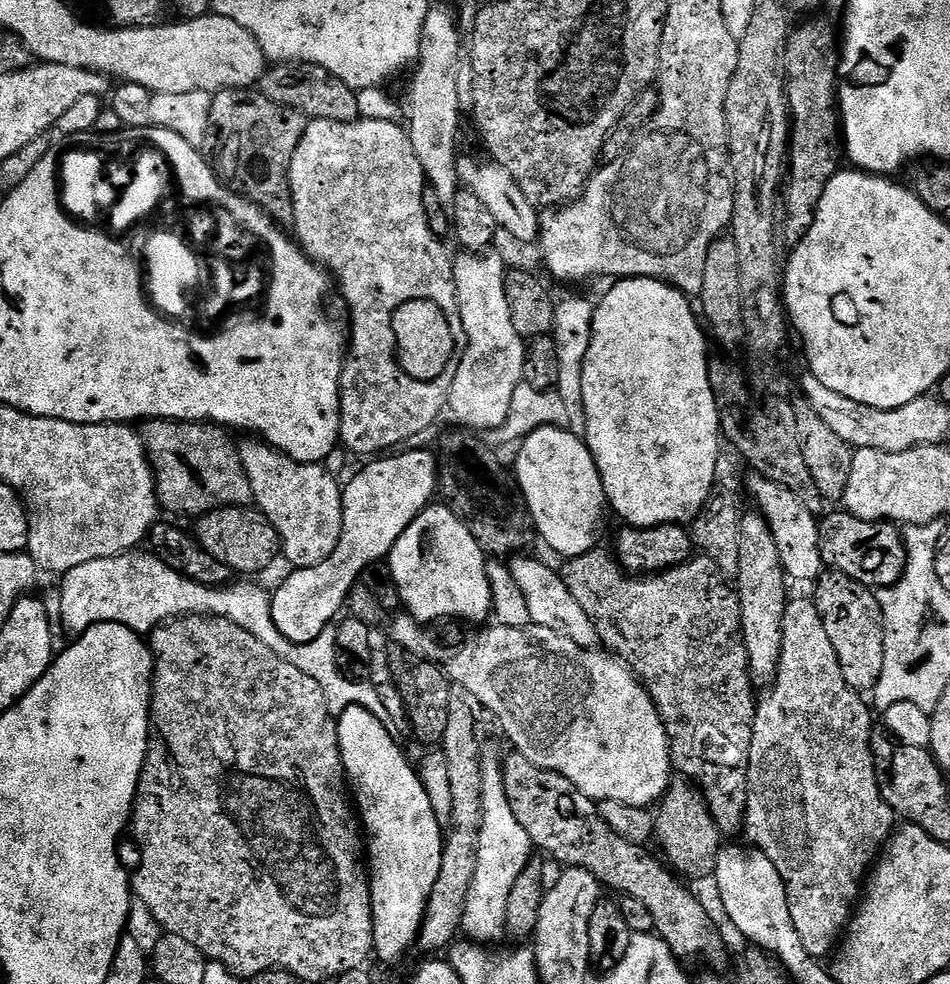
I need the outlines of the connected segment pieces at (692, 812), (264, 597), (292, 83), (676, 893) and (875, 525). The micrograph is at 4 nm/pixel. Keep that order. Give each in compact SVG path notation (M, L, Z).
M673 777L667 792L664 793L664 799L659 801L659 808L660 812L657 811L655 813L656 830L654 836L657 841L660 839L661 850L659 849L659 851L663 854L667 863L684 878L688 878L686 876L693 876L696 880L704 880L707 876L708 879L715 877L718 854L722 847L722 834L710 814L708 803L704 800L704 796L699 788L685 777Z
M133 550L122 556L102 558L98 562L86 562L86 566L74 566L74 570L63 573L61 580L64 581L60 584L60 620L64 623L65 630L72 632L71 634L79 634L96 624L121 624L131 632L151 634L161 624L181 616L226 618L230 622L234 622L234 626L242 626L242 630L246 630L246 634L254 634L254 638L258 638L258 642L270 646L270 650L274 650L274 654L278 654L282 658L286 658L286 662L298 666L298 670L302 670L302 674L310 674L310 678L314 678L314 682L318 682L318 686L322 686L322 694L326 694L326 706L332 716L338 718L347 708L365 708L377 714L383 713L384 707L382 702L378 702L378 694L373 690L371 683L364 680L350 680L340 671L336 661L335 627L329 626L325 632L318 634L318 638L314 638L314 642L305 644L290 642L286 638L286 634L282 634L278 630L278 626L274 626L272 597L269 589L259 588L258 585L252 584L256 582L244 582L248 584L229 582L222 588L207 588L186 578L181 572L174 571L170 566L166 566L166 562L162 562L154 554L145 552L144 550Z
M277 63L269 67L261 76L258 90L274 102L298 110L309 120L350 122L360 119L357 89L346 86L346 82L334 78L330 70L322 70L322 66Z
M515 750L509 751L509 756L503 757L504 785L506 786L506 798L510 802L510 810L514 810L514 818L522 825L522 830L530 834L533 845L545 857L557 860L563 866L569 868L581 868L590 874L605 889L613 888L616 892L622 892L625 897L636 899L650 910L654 918L655 935L670 946L670 950L681 962L687 960L716 960L724 952L724 944L720 941L720 932L712 925L704 904L687 888L675 871L659 855L651 856L645 845L635 844L622 834L610 830L610 826L602 818L597 801L592 800L570 778L562 778L562 774L554 774L545 768L534 766L524 755Z
M847 510L839 511L829 511L823 517L825 520L819 521L818 546L824 568L846 574L854 578L854 582L865 584L873 590L897 584L906 570L908 561L908 545L905 537L900 537L901 529L891 522L863 520L851 516Z

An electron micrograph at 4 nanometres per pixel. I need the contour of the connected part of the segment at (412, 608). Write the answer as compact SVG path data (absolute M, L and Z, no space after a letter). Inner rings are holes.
M436 502L420 512L414 522L398 538L392 547L392 555L387 557L392 568L398 600L405 604L407 615L421 622L428 620L469 620L472 624L483 625L484 619L492 616L492 591L488 577L489 561L478 546L474 534L443 503Z

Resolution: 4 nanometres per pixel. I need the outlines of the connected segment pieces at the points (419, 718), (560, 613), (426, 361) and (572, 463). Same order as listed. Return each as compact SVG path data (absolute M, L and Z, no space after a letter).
M397 644L389 647L388 657L392 677L402 694L402 702L406 702L408 721L412 727L411 735L417 736L424 744L439 745L446 734L446 714L453 690L447 671L441 665L439 668L439 663L418 658L418 654L410 654L410 650Z
M520 554L511 561L514 582L518 582L522 595L526 598L526 606L530 609L532 623L554 630L558 634L566 634L570 642L578 642L578 646L595 649L600 644L600 635L596 633L594 622L590 622L590 614L578 606L574 594L566 586L563 575L556 572L548 564L535 560L529 554Z
M440 302L404 304L396 316L392 359L403 375L412 374L414 378L422 380L438 380L444 376L450 362L454 362L452 356L464 352L467 345L466 330L454 326L450 320L450 310L442 308Z
M542 428L534 430L529 436L525 437L518 444L520 453L516 456L516 468L514 467L514 475L516 483L519 484L522 494L528 503L528 509L532 515L532 522L535 531L563 558L571 558L574 556L581 556L590 551L591 548L597 547L601 543L600 535L604 532L604 527L608 524L608 516L610 517L610 509L608 507L608 499L606 498L606 490L602 486L602 478L598 474L598 466L594 462L594 458L590 454L587 443L581 437L575 436L567 428Z

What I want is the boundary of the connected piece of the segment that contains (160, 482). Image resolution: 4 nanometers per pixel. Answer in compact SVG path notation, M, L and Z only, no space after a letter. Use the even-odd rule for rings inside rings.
M146 420L139 434L156 473L156 498L165 513L199 518L219 508L246 508L253 503L250 478L246 478L237 441L232 441L221 425L194 420Z

